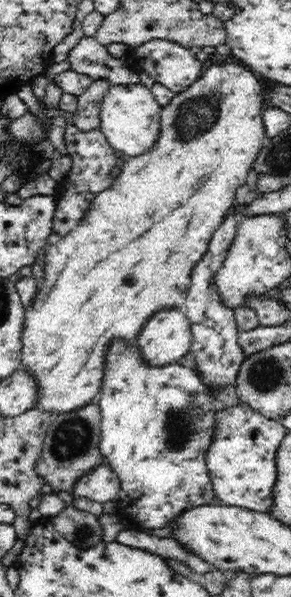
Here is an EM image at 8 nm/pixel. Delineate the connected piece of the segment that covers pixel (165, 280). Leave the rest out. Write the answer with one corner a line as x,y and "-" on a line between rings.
220,64
220,66
210,66
204,70
204,76
200,76
194,84
190,84
182,94
176,94
174,98
161,113
161,133
152,149
140,156
129,157
110,188
99,192
89,206
89,210
84,218
80,219
78,226
61,237
56,244
48,245
44,251
44,276
39,281
39,291
34,299
25,305
24,328
22,329
22,367
32,372
37,381
37,388
40,388
40,395
37,396
35,408
42,412
52,412
58,415
62,412
72,412
72,410
82,408
83,405
90,404
94,396
98,396
99,389
102,388
102,372
106,368
106,348
110,348
112,340
136,341
137,336
142,330
142,326
150,320
150,316
164,308
178,308
184,312
186,290
190,286
190,274
196,262
202,260
206,255
210,239
219,224
222,224
226,211
234,204
236,190
246,184
248,172
264,145
265,128
260,112
266,110
264,106
264,96
262,96
262,84
254,72
244,70
243,66
234,64

